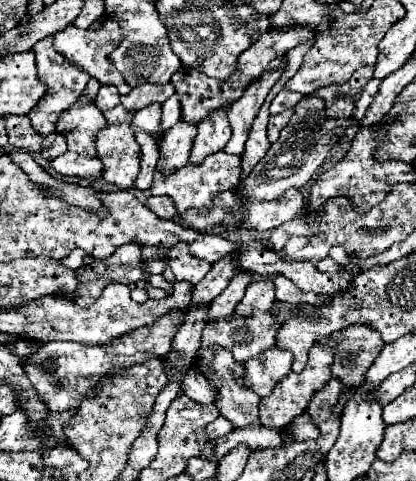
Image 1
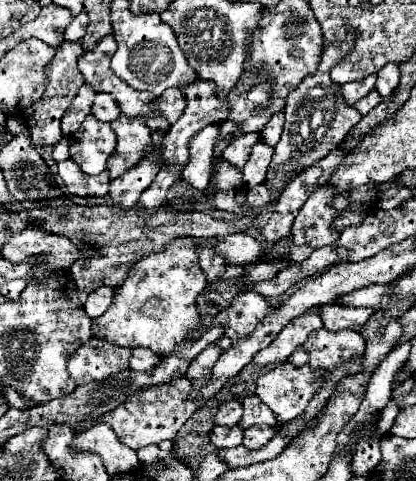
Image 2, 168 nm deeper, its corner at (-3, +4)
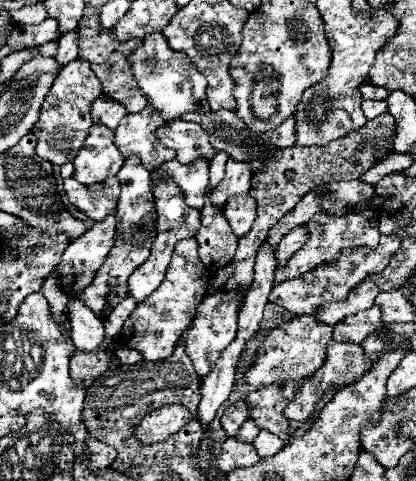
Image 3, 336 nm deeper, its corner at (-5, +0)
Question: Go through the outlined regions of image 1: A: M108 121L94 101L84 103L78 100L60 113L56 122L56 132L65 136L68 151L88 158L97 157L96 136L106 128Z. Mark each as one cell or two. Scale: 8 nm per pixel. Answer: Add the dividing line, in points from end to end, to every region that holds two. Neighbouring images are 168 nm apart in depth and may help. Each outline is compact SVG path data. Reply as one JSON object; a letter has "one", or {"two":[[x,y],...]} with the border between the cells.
{"A":"one"}

